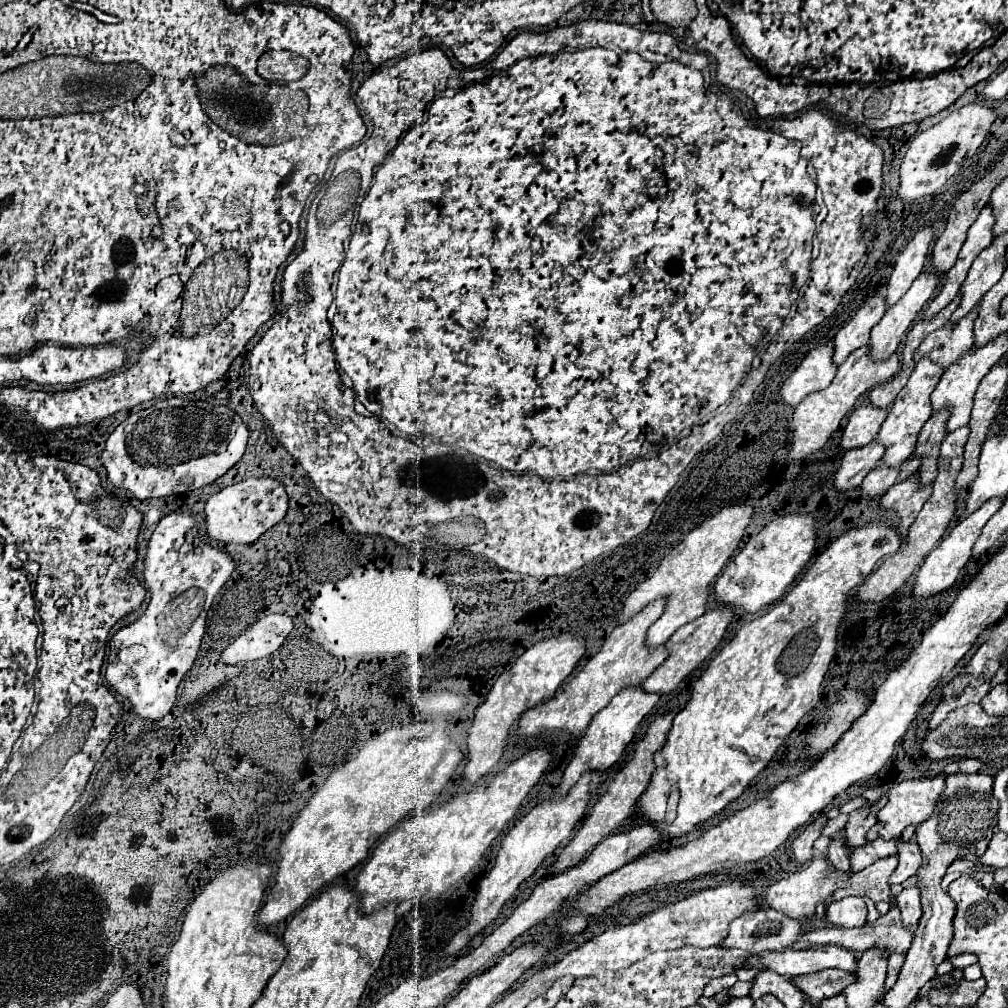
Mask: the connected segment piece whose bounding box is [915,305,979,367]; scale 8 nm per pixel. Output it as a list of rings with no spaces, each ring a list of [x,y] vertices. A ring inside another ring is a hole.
[[[979,305],[973,311],[969,311],[961,321],[957,323],[949,321],[945,327],[929,333],[919,345],[919,349],[915,351],[915,359],[927,355],[941,367],[949,367],[951,363],[955,363],[959,355],[963,355],[967,349],[973,347],[973,339],[975,339],[973,323],[977,315],[979,315]]]

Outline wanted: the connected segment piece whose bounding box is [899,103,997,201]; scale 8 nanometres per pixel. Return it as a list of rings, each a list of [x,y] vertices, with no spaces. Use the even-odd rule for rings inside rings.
[[[969,103],[961,109],[955,109],[949,113],[943,121],[937,125],[921,131],[913,141],[911,147],[901,163],[901,185],[899,185],[899,197],[903,201],[915,201],[919,197],[931,195],[939,187],[945,185],[949,177],[955,175],[955,171],[963,165],[967,157],[971,157],[983,143],[985,135],[989,133],[989,127],[993,125],[997,113],[991,105],[981,103]]]

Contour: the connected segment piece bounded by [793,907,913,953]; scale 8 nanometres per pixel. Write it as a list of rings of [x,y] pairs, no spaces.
[[[891,907],[889,913],[885,917],[879,917],[875,923],[869,923],[867,927],[859,927],[859,929],[845,929],[845,927],[827,927],[827,929],[813,929],[807,931],[799,937],[799,941],[795,941],[793,949],[811,949],[815,945],[837,945],[837,947],[845,947],[849,951],[867,951],[871,947],[883,947],[887,945],[891,951],[895,953],[907,953],[913,941],[913,931],[905,929],[901,919],[899,919],[899,909]]]

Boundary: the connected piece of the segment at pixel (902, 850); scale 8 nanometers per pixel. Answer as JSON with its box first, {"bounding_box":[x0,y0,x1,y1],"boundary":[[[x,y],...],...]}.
{"bounding_box":[889,839,921,885],"boundary":[[[901,839],[901,841],[897,841],[897,849],[899,849],[899,865],[889,877],[891,885],[903,883],[907,877],[915,875],[921,865],[921,851],[919,851],[917,843]]]}

